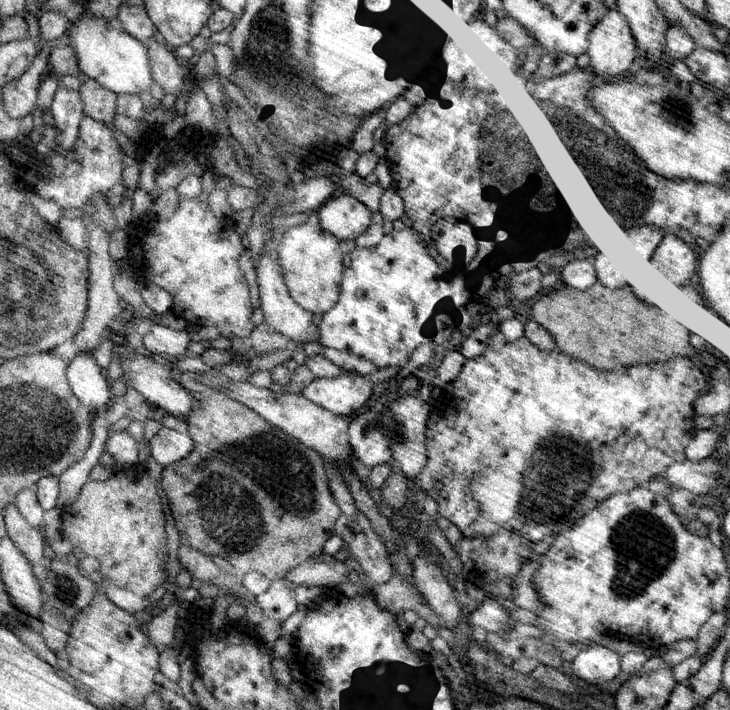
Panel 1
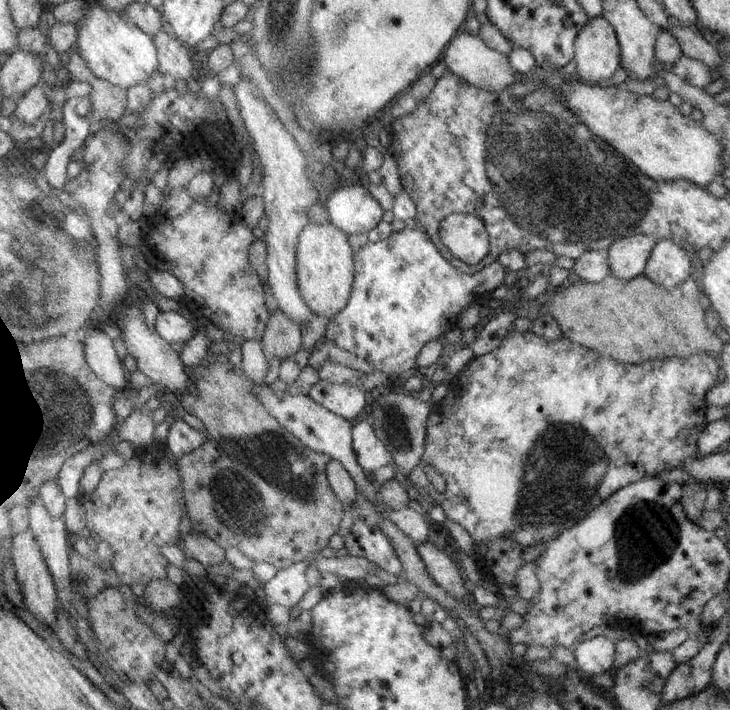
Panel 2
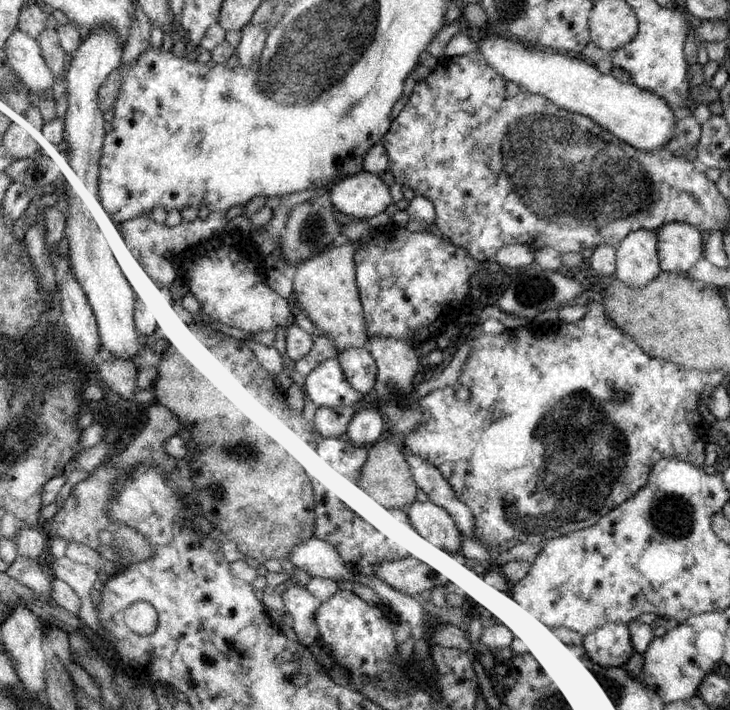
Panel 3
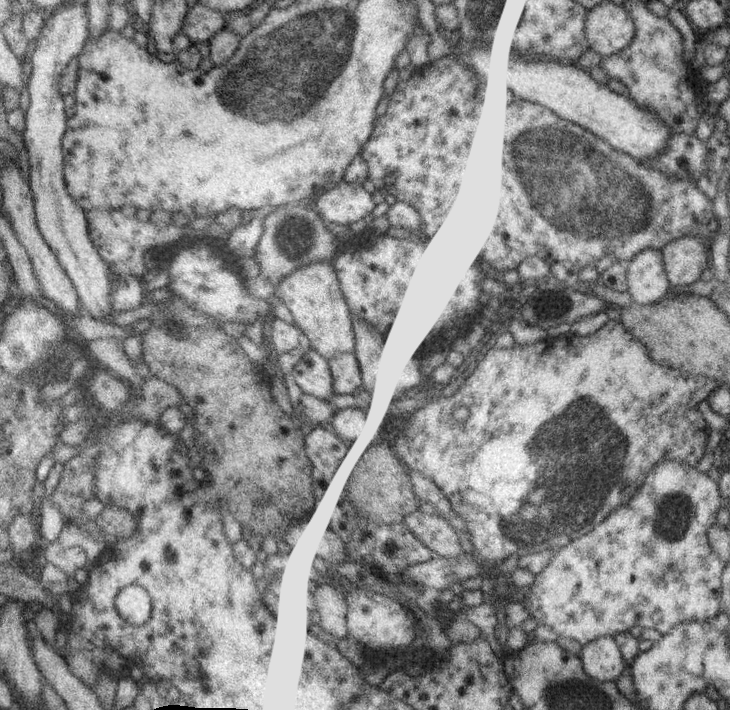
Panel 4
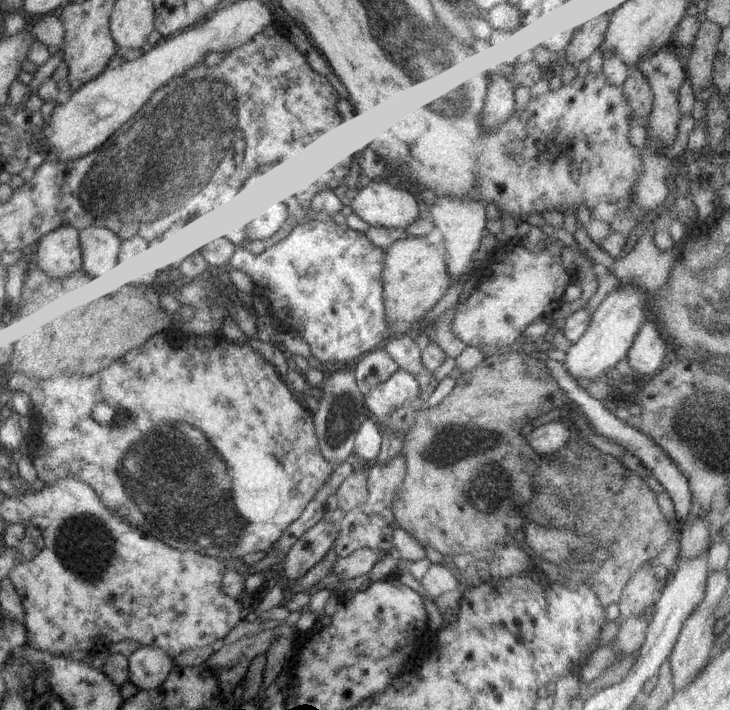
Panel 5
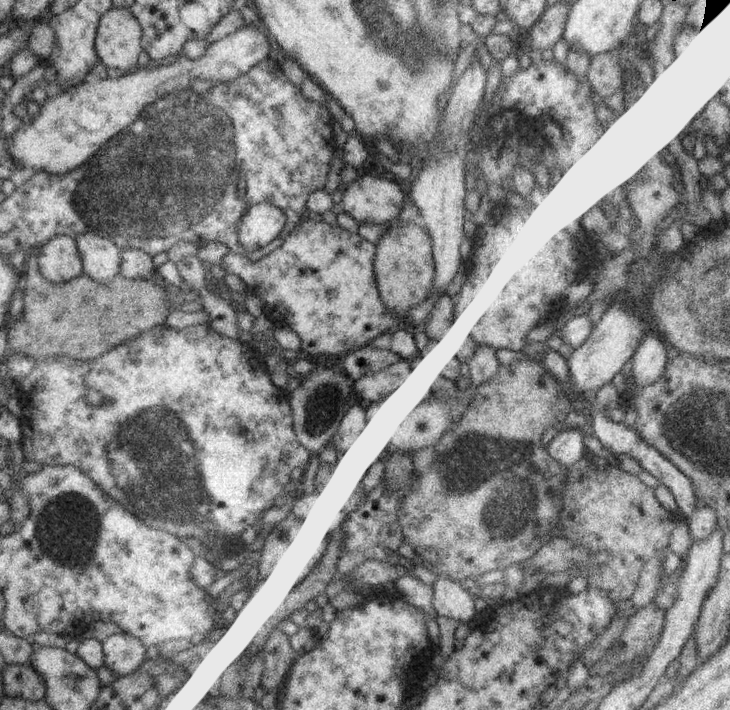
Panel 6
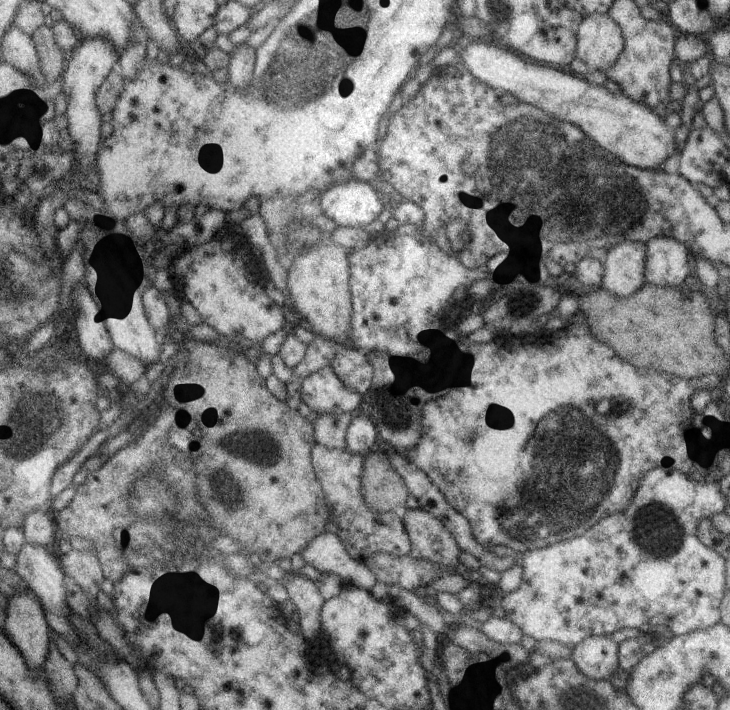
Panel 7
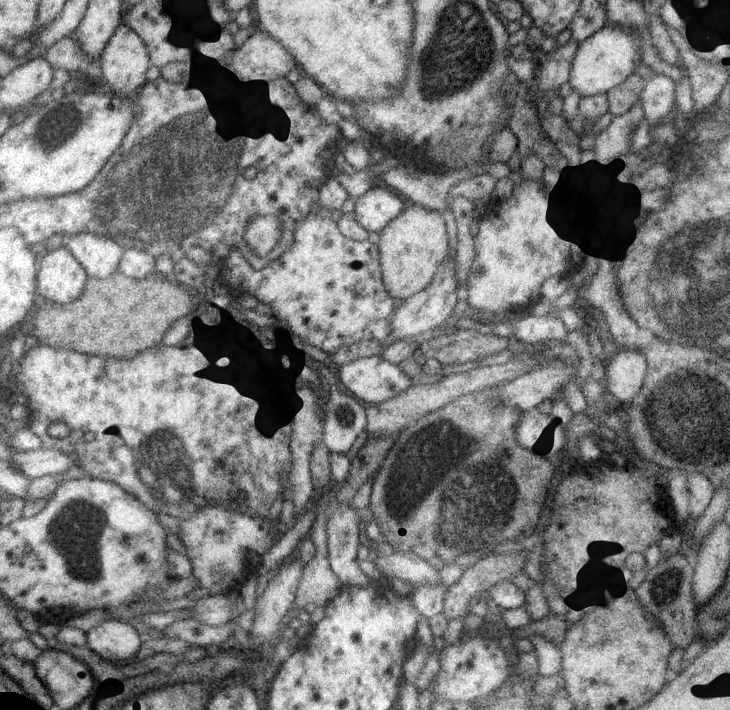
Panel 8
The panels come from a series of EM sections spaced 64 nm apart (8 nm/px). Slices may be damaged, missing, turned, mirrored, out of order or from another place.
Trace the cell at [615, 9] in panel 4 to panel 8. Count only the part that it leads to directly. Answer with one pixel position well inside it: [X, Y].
[124, 64]

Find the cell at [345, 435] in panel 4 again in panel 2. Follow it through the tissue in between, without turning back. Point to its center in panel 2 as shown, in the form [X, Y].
[371, 453]

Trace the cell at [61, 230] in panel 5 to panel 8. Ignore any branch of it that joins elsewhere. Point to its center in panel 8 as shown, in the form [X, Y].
[62, 278]

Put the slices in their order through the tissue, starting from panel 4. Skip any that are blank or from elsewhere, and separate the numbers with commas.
4, 3, 7, 5, 6, 2, 1, 8

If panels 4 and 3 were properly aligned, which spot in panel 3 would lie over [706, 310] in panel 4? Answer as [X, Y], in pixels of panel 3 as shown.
[699, 295]

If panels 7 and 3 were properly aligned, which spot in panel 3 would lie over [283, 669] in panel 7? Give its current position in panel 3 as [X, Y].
[275, 677]

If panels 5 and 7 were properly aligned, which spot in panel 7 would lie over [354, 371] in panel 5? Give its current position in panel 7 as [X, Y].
[377, 367]

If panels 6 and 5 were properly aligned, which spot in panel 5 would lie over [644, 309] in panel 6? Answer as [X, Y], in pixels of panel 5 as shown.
[635, 309]

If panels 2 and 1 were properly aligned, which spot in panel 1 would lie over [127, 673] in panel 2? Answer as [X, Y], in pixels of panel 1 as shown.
[116, 684]

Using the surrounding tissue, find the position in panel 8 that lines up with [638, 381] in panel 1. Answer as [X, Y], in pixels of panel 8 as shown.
[82, 373]

